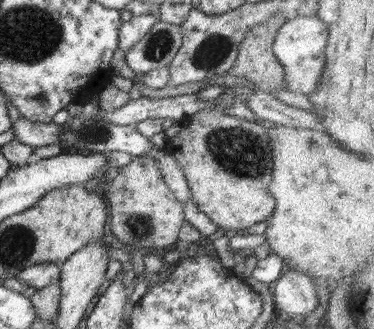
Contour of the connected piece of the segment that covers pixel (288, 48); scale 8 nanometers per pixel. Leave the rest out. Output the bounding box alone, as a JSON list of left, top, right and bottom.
[272,16,328,94]

